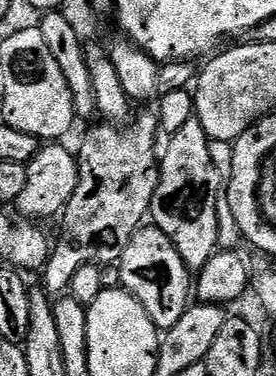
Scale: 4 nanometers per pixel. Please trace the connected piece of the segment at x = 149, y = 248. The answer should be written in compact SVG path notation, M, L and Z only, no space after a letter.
M153 224L143 225L132 236L128 248L124 248L120 259L122 286L140 300L148 316L156 323L159 331L165 332L184 316L186 307L192 302L192 271L182 259L180 252L164 236L164 232Z

